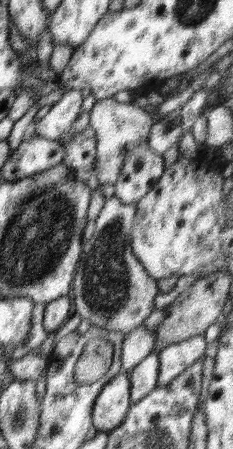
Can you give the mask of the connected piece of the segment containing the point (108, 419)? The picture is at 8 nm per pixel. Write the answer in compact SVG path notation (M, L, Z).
M120 372L117 380L113 380L113 384L109 384L109 388L105 388L105 392L101 393L101 400L97 400L97 412L93 412L93 426L97 431L109 433L115 430L124 422L131 410L131 381L128 377L129 373Z

